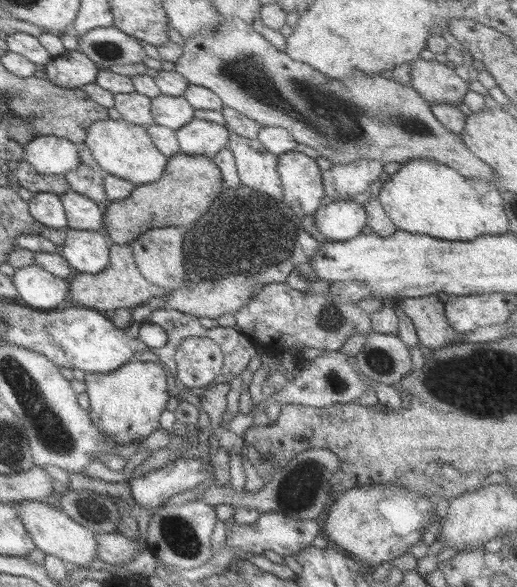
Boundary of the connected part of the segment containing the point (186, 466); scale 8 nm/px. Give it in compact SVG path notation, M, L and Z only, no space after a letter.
M178 457L174 462L164 464L160 469L129 479L132 487L132 498L140 507L150 510L152 514L162 508L174 495L192 491L194 487L210 478L198 459Z

